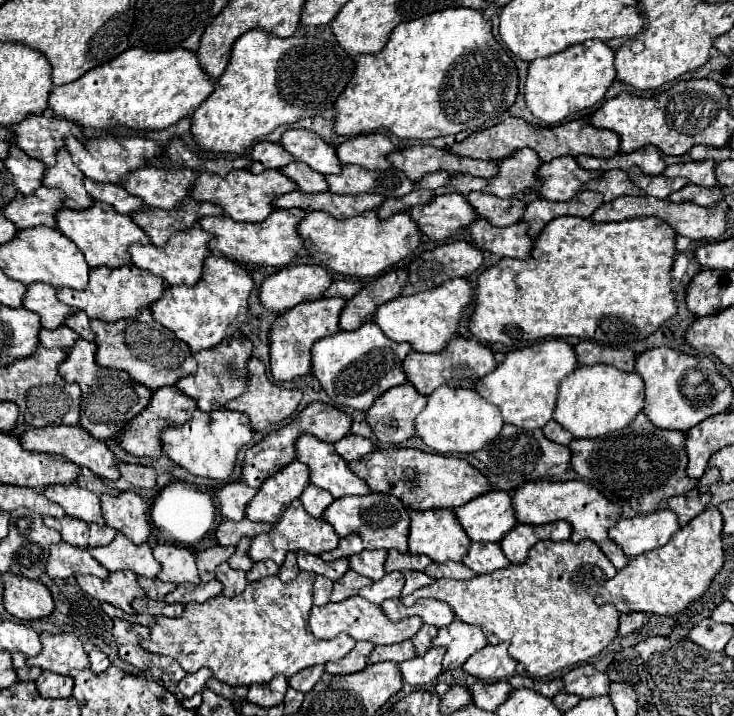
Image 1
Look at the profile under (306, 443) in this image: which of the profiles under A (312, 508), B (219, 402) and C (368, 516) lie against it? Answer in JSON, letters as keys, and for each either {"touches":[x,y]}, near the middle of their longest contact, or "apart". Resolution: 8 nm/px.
{"A":{"touches":[323,489]},"B":"apart","C":{"touches":[353,495]}}

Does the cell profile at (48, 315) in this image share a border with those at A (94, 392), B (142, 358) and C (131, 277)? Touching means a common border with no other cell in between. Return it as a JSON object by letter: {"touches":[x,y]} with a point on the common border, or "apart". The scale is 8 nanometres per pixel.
{"A":"apart","B":"apart","C":{"touches":[63,302]}}

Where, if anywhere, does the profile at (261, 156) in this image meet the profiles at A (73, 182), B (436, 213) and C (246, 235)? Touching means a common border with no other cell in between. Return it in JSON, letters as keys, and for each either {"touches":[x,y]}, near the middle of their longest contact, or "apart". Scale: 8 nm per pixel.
{"A":"apart","B":"apart","C":"apart"}

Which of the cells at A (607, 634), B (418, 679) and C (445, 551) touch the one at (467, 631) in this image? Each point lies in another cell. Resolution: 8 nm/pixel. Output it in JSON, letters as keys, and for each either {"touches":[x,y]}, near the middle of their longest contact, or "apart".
{"A":{"touches":[475,625]},"B":{"touches":[444,654]},"C":"apart"}

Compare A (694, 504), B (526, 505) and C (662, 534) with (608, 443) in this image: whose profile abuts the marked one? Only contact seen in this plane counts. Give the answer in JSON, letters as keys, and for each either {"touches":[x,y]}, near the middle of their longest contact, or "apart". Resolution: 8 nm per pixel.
{"A":{"touches":[674,496]},"B":{"touches":[600,492]},"C":{"touches":[650,512]}}

